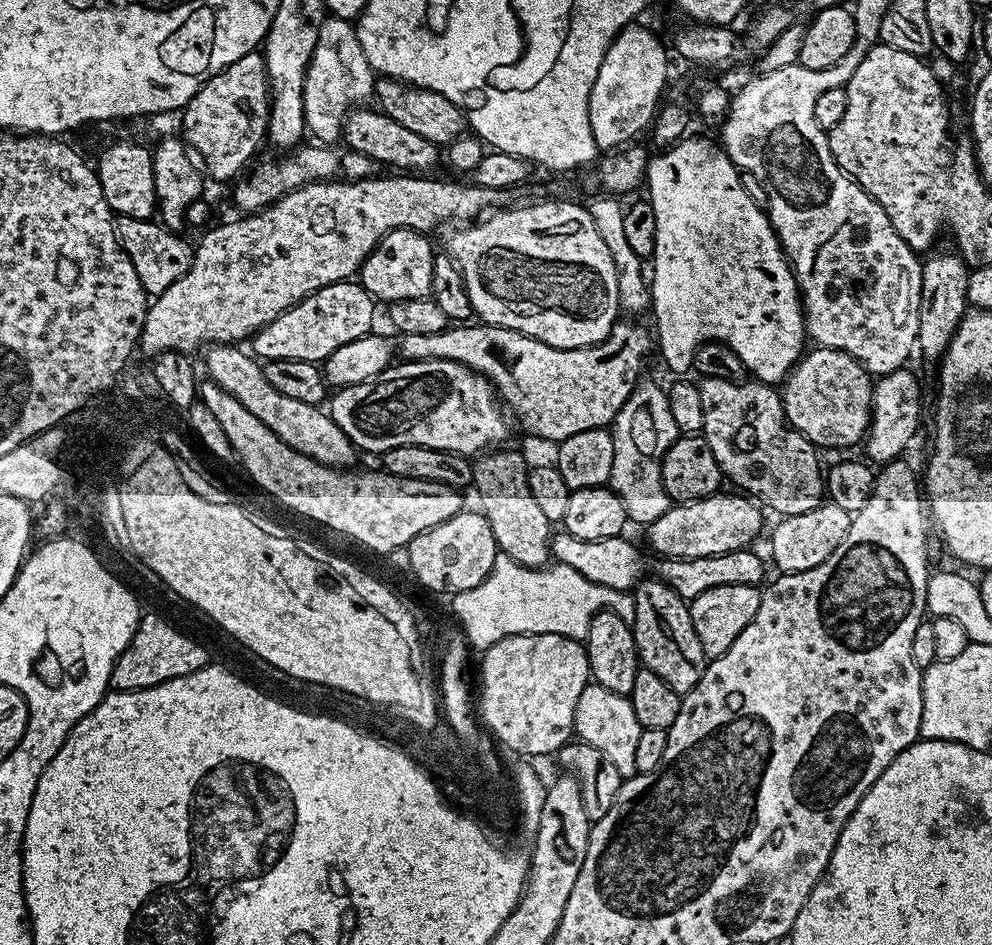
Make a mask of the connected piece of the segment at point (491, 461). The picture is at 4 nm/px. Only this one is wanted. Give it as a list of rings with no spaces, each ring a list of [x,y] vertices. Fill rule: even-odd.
[[[488,450],[475,457],[471,487],[476,488],[476,496],[480,499],[479,511],[483,512],[486,522],[490,522],[494,542],[501,553],[523,567],[543,569],[550,560],[553,525],[546,514],[542,514],[534,494],[530,494],[530,464],[524,461],[523,454],[500,451],[504,450]]]

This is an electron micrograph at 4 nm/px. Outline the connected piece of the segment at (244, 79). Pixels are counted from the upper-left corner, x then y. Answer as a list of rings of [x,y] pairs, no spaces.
[[[259,51],[247,52],[242,58],[238,58],[238,62],[230,62],[230,66],[226,66],[221,72],[211,76],[194,94],[192,101],[184,105],[182,109],[182,115],[184,115],[182,139],[198,157],[203,171],[209,177],[212,175],[216,180],[233,179],[232,181],[235,181],[249,167],[248,159],[259,150],[260,143],[262,145],[265,143],[268,135],[268,110],[270,107],[270,85],[267,75],[268,68],[264,64],[263,55]]]

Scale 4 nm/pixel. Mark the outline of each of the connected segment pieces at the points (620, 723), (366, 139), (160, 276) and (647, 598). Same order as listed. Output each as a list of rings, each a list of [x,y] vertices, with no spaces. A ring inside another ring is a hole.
[[[589,682],[578,698],[578,706],[574,710],[574,732],[583,743],[594,746],[604,755],[605,760],[618,769],[622,778],[635,776],[634,753],[640,737],[640,723],[634,714],[634,706],[629,697],[614,694],[614,690],[606,690],[606,686]]]
[[[360,106],[355,110],[349,111],[344,121],[344,131],[342,133],[343,143],[348,143],[347,147],[354,152],[360,152],[363,156],[369,156],[377,165],[389,164],[389,169],[399,170],[404,174],[424,174],[432,168],[436,163],[441,163],[442,152],[441,149],[434,142],[426,142],[426,138],[421,138],[420,135],[406,130],[406,126],[398,126],[398,122],[394,122],[394,118],[390,118],[384,112],[373,110],[371,107]]]
[[[116,216],[114,223],[120,249],[130,258],[138,274],[138,282],[142,282],[149,297],[161,296],[167,288],[174,286],[174,282],[178,282],[178,278],[182,278],[182,274],[186,274],[186,270],[190,270],[193,245],[188,245],[173,229],[164,227],[163,223],[155,219],[139,220]]]
[[[641,579],[640,583],[636,585],[634,589],[636,605],[633,603],[630,608],[630,623],[636,639],[636,652],[640,655],[640,663],[643,667],[658,674],[658,678],[662,678],[662,682],[666,682],[666,686],[670,686],[670,690],[683,694],[689,692],[700,681],[704,673],[706,657],[702,650],[702,642],[698,642],[698,634],[694,634],[694,622],[690,618],[688,609],[689,601],[679,596],[663,580],[651,579]]]

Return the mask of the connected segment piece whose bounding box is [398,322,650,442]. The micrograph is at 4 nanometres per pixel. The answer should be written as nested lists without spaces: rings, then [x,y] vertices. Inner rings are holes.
[[[483,322],[477,323],[477,328],[468,328],[472,326],[449,326],[441,331],[435,332],[434,334],[410,334],[409,332],[403,333],[399,337],[400,339],[400,350],[398,346],[398,352],[400,355],[400,352],[405,361],[410,360],[453,360],[454,362],[458,362],[459,364],[464,364],[466,367],[471,368],[473,372],[476,373],[477,376],[484,376],[487,378],[489,384],[492,385],[497,397],[502,401],[503,407],[507,409],[509,413],[510,411],[513,412],[514,415],[516,415],[516,420],[518,423],[521,424],[522,427],[525,428],[526,431],[529,432],[532,436],[541,436],[544,440],[553,440],[553,442],[559,442],[561,440],[565,440],[566,438],[570,438],[574,434],[582,434],[582,430],[594,430],[595,428],[608,428],[609,425],[611,425],[612,421],[616,419],[616,415],[618,414],[618,410],[622,410],[622,406],[626,402],[626,398],[630,398],[630,394],[632,393],[632,389],[636,387],[638,381],[641,379],[640,371],[644,368],[644,355],[648,352],[648,336],[650,340],[650,332],[648,329],[648,332],[644,328],[639,328],[636,324],[624,324],[624,322],[618,322],[613,328],[612,333],[609,334],[605,340],[601,344],[595,344],[594,346],[586,346],[585,348],[575,348],[574,350],[562,350],[561,348],[555,348],[554,346],[546,346],[546,342],[542,342],[538,338],[534,338],[533,336],[527,336],[526,334],[522,334],[518,330],[510,330],[509,328],[499,328],[498,326],[494,326],[493,324],[485,324]]]

